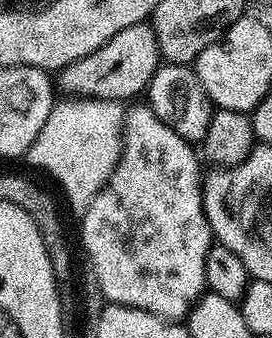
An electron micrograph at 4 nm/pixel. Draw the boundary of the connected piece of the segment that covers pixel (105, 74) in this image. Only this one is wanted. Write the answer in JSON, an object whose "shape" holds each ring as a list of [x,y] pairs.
{"shape":[[[140,22],[131,28],[123,28],[123,32],[115,32],[115,36],[111,36],[107,44],[95,48],[91,56],[83,56],[83,60],[75,60],[71,65],[62,68],[59,72],[59,86],[69,96],[124,103],[125,98],[146,93],[153,73],[162,62],[152,25]]]}

